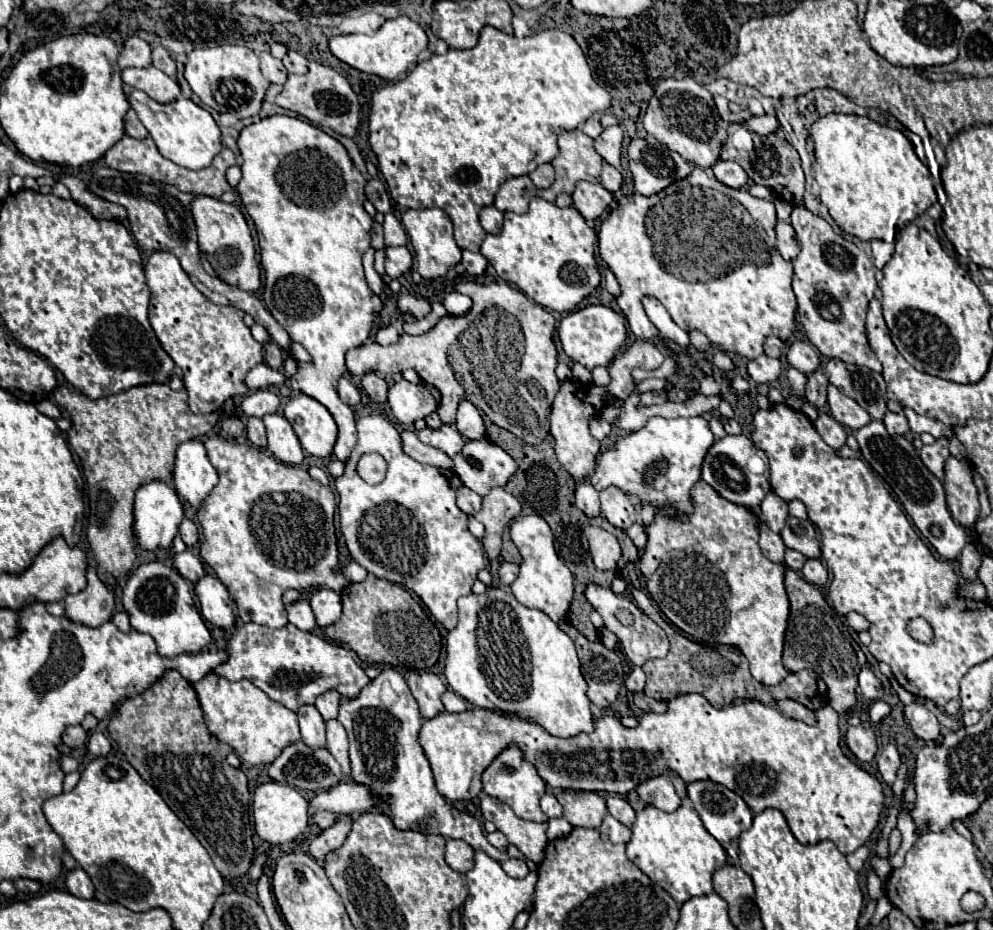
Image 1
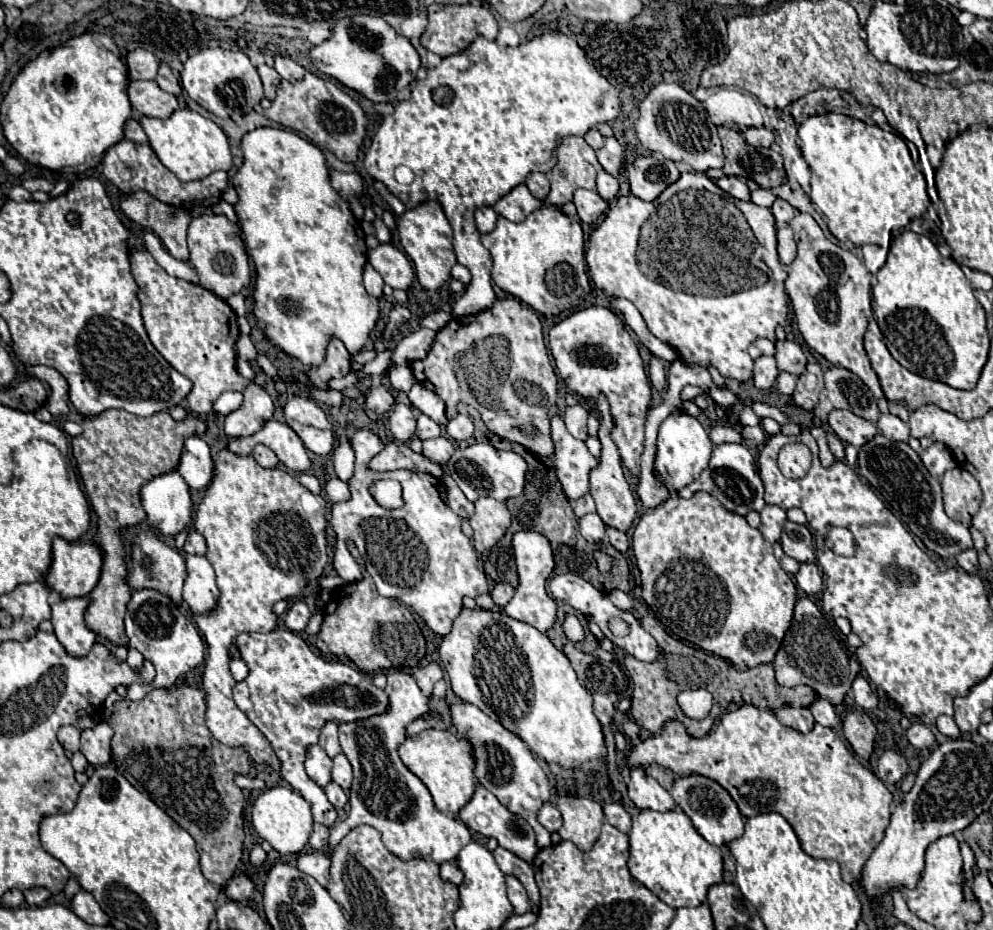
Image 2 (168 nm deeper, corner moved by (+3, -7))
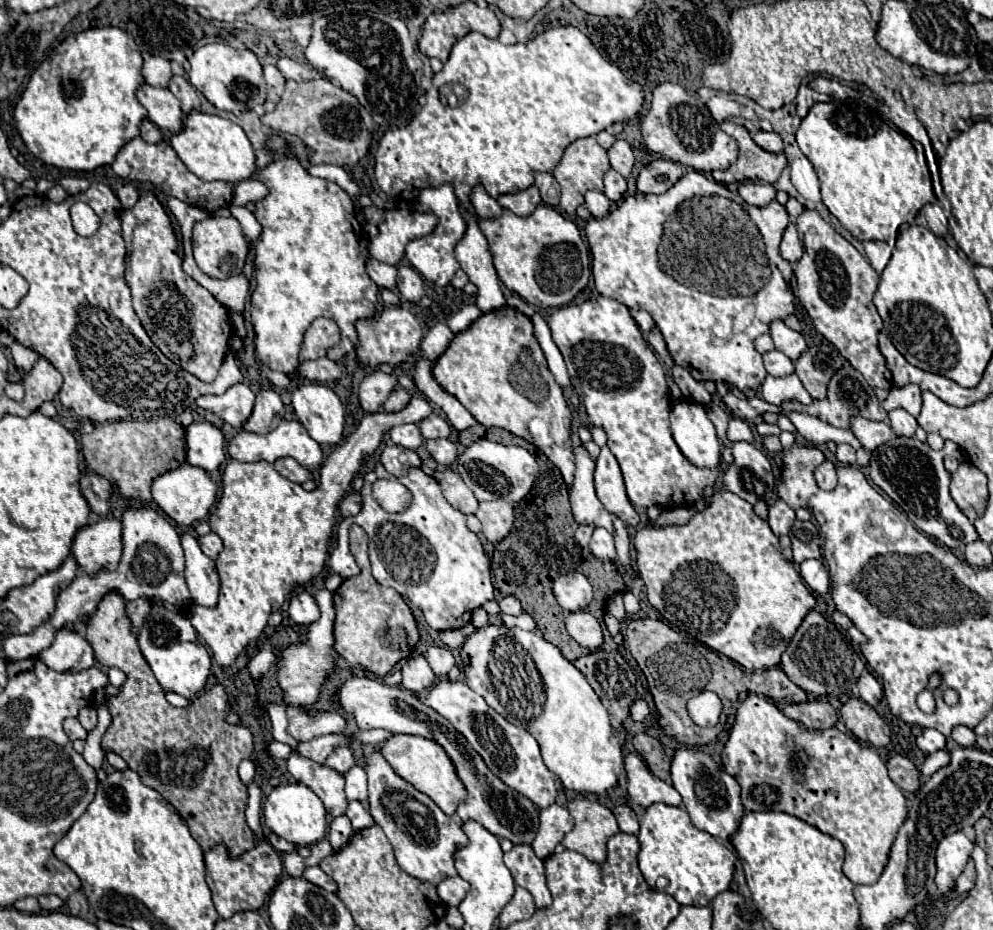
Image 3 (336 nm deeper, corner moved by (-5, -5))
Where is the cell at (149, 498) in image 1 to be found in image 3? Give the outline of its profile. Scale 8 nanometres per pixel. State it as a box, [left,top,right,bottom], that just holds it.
[152,463,218,527]

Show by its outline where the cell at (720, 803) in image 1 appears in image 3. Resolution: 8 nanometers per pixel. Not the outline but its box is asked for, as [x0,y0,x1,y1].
[670,747,744,841]

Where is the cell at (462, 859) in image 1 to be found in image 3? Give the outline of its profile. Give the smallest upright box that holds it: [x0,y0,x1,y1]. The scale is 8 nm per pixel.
[438,875,470,905]

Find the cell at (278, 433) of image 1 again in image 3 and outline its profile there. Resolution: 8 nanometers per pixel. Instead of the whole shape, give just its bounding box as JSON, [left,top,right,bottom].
[228,421,322,469]

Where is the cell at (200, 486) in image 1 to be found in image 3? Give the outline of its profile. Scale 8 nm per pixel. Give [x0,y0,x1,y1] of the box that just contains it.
[184,423,226,473]

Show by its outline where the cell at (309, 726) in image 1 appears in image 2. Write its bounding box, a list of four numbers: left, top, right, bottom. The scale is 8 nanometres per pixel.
[304,744,332,787]

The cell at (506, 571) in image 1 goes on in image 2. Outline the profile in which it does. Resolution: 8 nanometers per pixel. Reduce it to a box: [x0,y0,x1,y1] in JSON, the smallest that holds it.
[490,583,514,607]

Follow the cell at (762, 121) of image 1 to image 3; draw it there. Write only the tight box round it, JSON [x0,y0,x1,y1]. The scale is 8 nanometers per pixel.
[754,131,784,153]

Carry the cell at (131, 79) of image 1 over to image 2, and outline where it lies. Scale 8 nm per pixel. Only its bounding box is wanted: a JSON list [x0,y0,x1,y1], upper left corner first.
[128,81,178,119]

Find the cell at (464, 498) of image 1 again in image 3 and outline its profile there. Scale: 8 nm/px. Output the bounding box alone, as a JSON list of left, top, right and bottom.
[432,467,478,515]

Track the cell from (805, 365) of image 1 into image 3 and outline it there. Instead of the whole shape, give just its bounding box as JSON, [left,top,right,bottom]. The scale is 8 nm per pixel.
[770,319,806,361]

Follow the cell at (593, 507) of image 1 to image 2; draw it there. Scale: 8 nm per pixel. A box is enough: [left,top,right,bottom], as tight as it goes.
[578,513,604,543]

